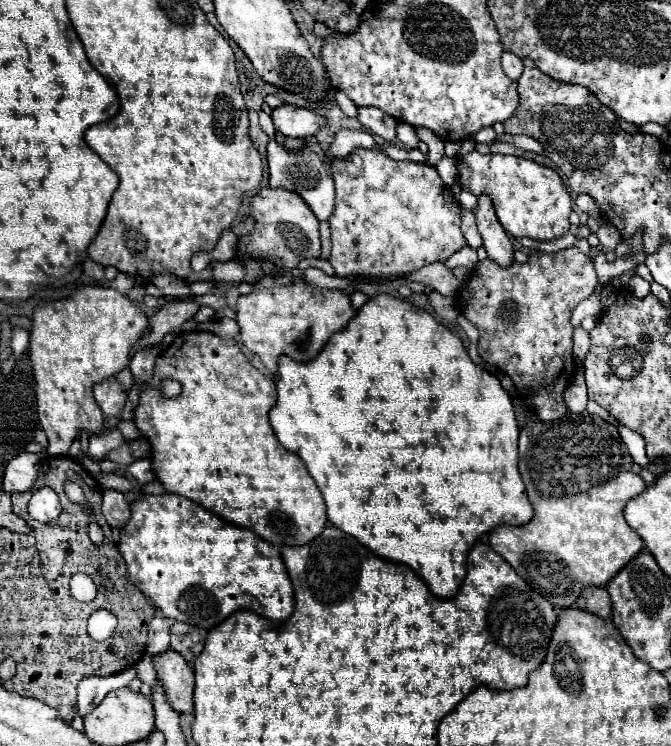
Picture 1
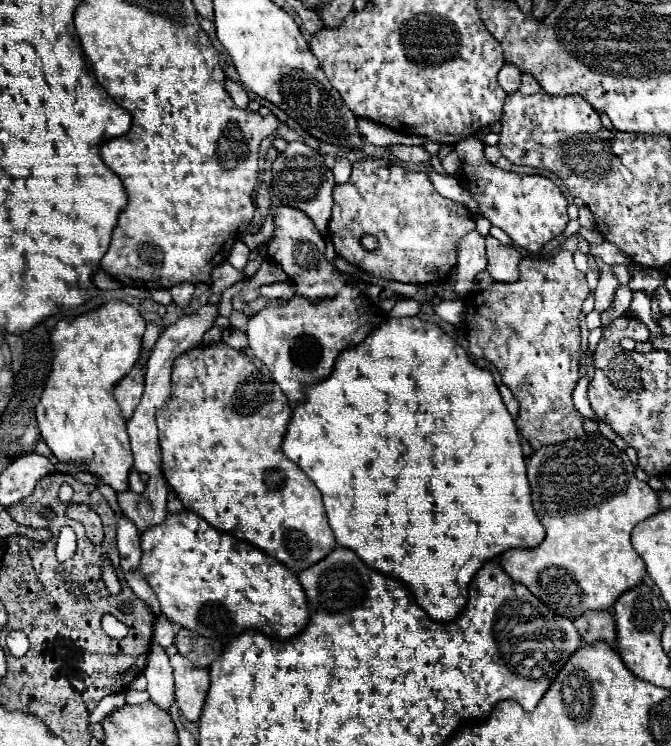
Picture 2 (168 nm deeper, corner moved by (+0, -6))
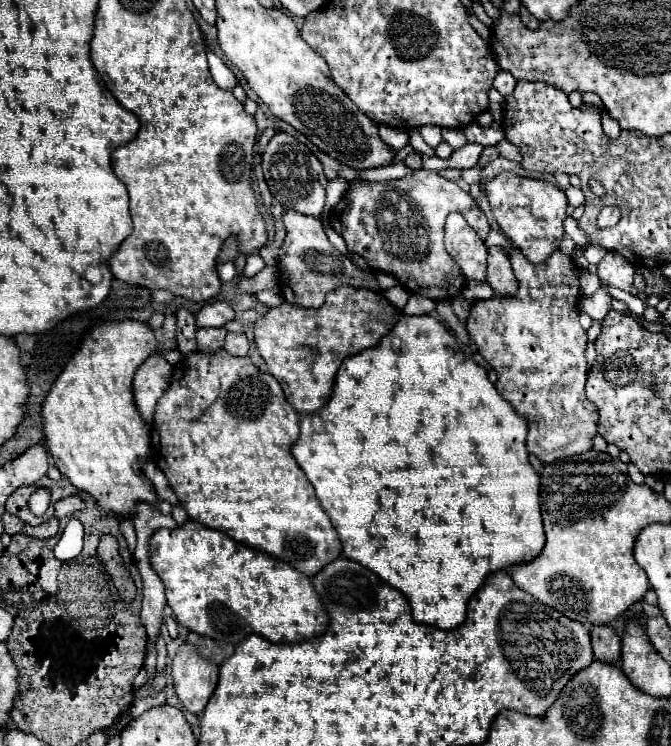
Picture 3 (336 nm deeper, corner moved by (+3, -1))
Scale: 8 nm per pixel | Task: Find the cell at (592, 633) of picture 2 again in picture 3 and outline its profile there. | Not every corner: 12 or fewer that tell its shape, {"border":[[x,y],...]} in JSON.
{"border":[[609,625],[591,627],[597,661],[617,665],[621,639]]}

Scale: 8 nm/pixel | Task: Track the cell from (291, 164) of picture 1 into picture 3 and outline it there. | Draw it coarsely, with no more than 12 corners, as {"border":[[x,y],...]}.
{"border":[[273,135],[263,175],[285,209],[321,217],[323,165],[295,137]]}

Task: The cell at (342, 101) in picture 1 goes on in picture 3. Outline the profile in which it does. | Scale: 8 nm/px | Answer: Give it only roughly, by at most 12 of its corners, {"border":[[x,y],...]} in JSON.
{"border":[[423,125],[421,131],[427,145],[441,143],[441,129],[437,125]]}

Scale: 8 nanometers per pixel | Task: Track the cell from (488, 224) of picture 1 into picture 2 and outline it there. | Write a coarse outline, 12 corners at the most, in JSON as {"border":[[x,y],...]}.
{"border":[[486,236],[488,272],[498,282],[516,282],[522,254]]}

